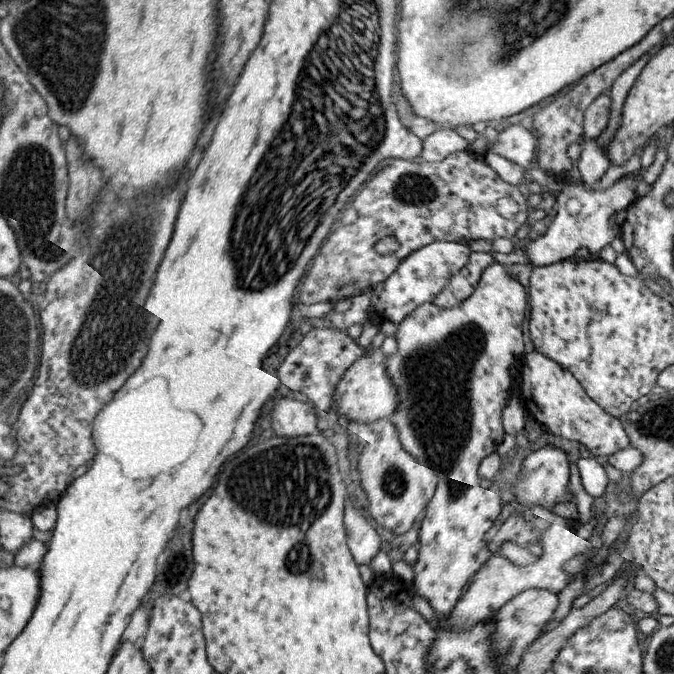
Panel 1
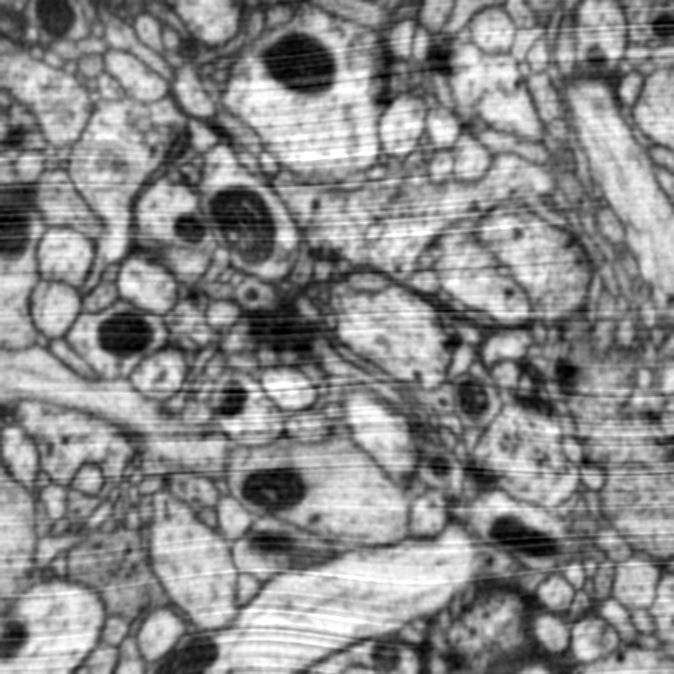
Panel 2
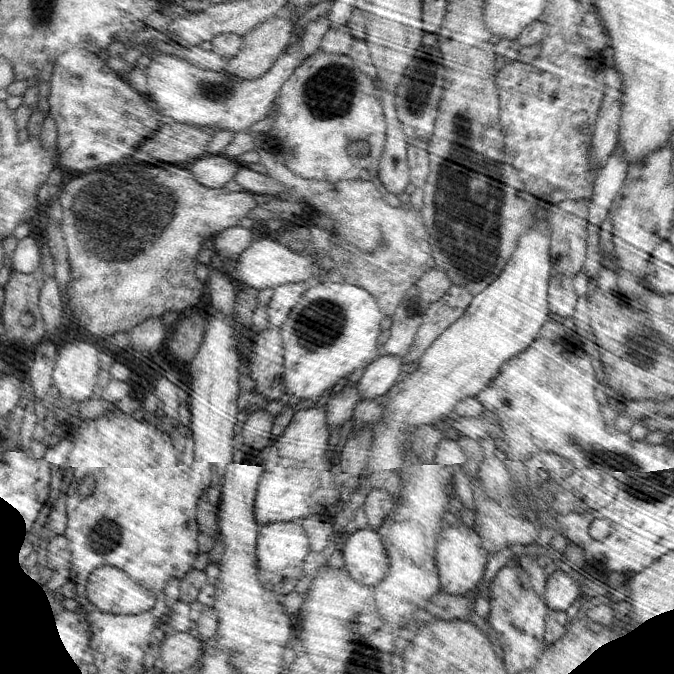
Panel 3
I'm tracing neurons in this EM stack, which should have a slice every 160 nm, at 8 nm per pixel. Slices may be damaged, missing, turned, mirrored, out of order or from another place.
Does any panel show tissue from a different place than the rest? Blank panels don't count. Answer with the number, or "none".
1

